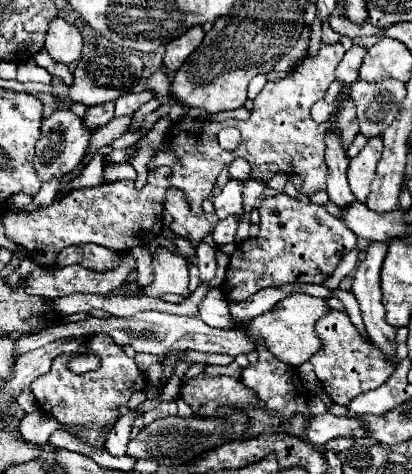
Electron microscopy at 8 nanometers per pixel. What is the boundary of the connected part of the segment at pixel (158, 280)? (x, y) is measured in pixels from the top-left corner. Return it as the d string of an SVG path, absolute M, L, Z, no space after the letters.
M160 236L152 238L148 246L156 248L156 254L152 256L154 282L150 286L144 286L142 294L150 298L160 298L162 294L180 294L188 298L188 262L164 248L160 244Z

